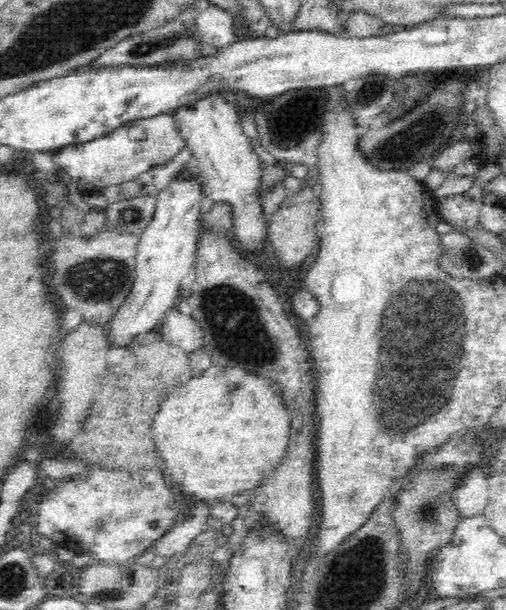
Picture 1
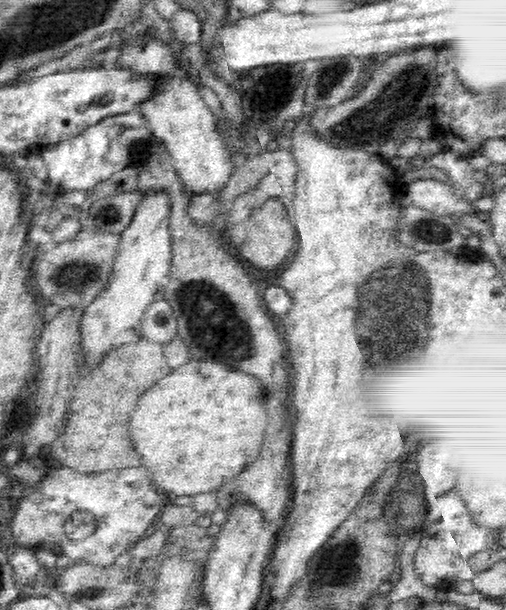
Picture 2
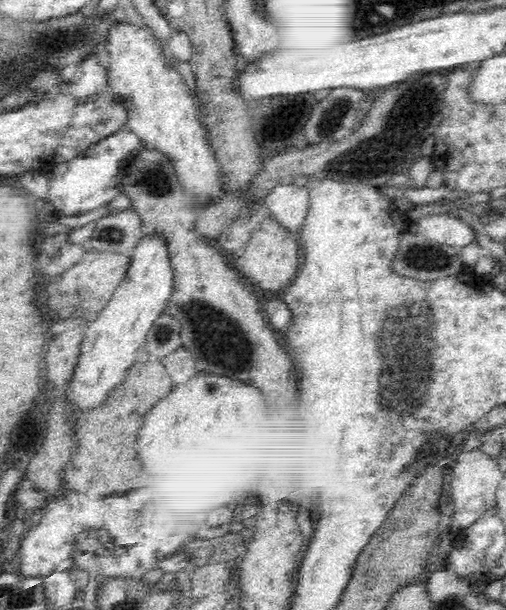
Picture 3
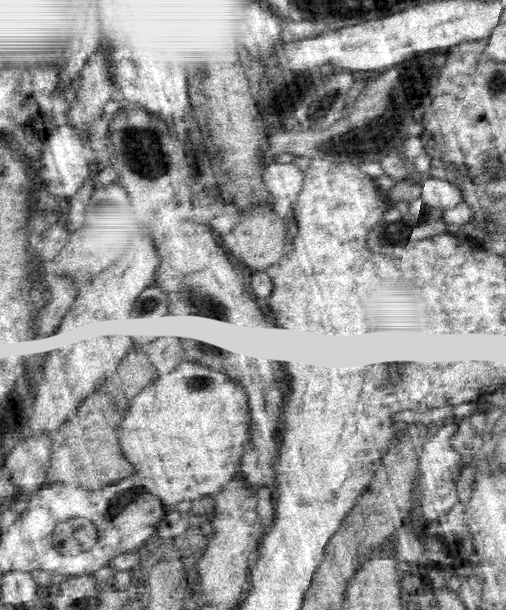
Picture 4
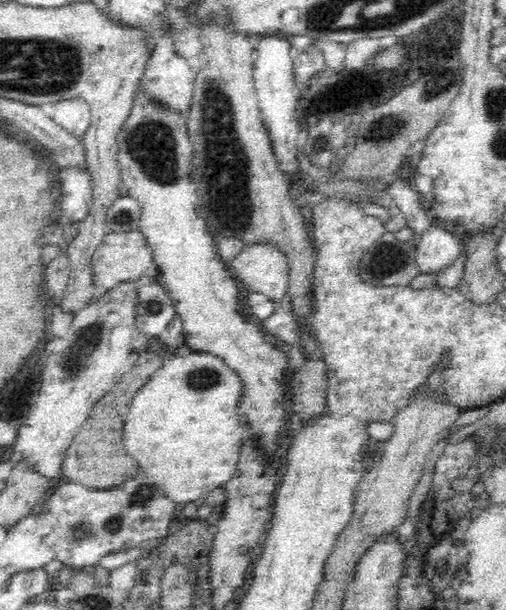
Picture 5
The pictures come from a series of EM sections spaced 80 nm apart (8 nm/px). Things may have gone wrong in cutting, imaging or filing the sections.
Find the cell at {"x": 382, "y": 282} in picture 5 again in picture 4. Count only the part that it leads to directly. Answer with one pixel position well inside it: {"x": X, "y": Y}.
{"x": 400, "y": 235}

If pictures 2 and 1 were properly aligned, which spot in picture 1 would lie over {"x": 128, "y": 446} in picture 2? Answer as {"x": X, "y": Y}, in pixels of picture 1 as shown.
{"x": 148, "y": 448}

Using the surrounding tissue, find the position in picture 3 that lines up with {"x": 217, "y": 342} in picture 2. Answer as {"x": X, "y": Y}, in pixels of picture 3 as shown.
{"x": 223, "y": 359}

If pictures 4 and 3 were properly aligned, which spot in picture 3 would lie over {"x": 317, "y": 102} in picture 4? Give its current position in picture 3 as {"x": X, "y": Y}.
{"x": 323, "y": 122}

